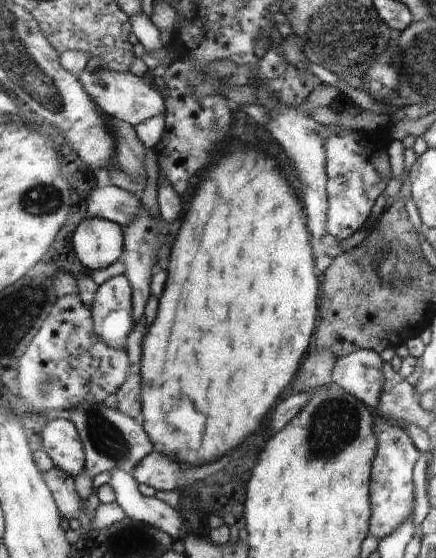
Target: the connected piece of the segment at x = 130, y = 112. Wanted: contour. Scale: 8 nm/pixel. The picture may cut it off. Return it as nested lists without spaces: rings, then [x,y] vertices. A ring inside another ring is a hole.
[[[89,69],[83,70],[79,75],[79,83],[83,87],[83,91],[100,110],[106,118],[115,118],[125,121],[129,125],[135,127],[143,121],[147,121],[157,113],[165,115],[165,97],[161,97],[161,93],[157,93],[155,89],[151,89],[149,85],[145,85],[145,81],[132,73],[117,73],[117,71],[105,71],[98,69],[90,72]]]

